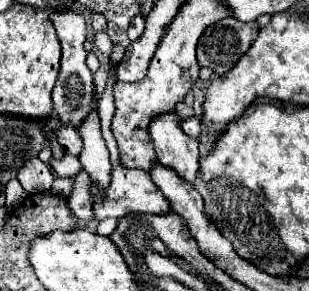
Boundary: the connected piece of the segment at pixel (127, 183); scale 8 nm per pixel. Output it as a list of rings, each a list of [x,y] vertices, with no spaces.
[[[114,45],[112,47],[112,53],[110,53],[110,75],[108,75],[108,83],[106,83],[106,89],[98,101],[98,113],[100,113],[101,133],[106,142],[106,146],[110,152],[110,159],[112,159],[112,181],[110,181],[110,187],[108,187],[108,193],[106,195],[100,195],[96,191],[96,187],[92,187],[92,193],[94,193],[94,213],[96,213],[96,219],[102,221],[106,217],[112,217],[112,219],[120,219],[128,213],[150,213],[150,215],[166,215],[166,213],[172,213],[170,205],[168,205],[168,199],[162,195],[162,191],[152,183],[150,175],[144,173],[144,171],[128,171],[120,162],[120,155],[114,136],[112,135],[110,125],[112,115],[116,111],[114,107],[114,93],[112,93],[112,87],[116,83],[116,77],[114,77],[114,69],[120,65],[122,57],[124,57],[126,49],[122,45]]]

